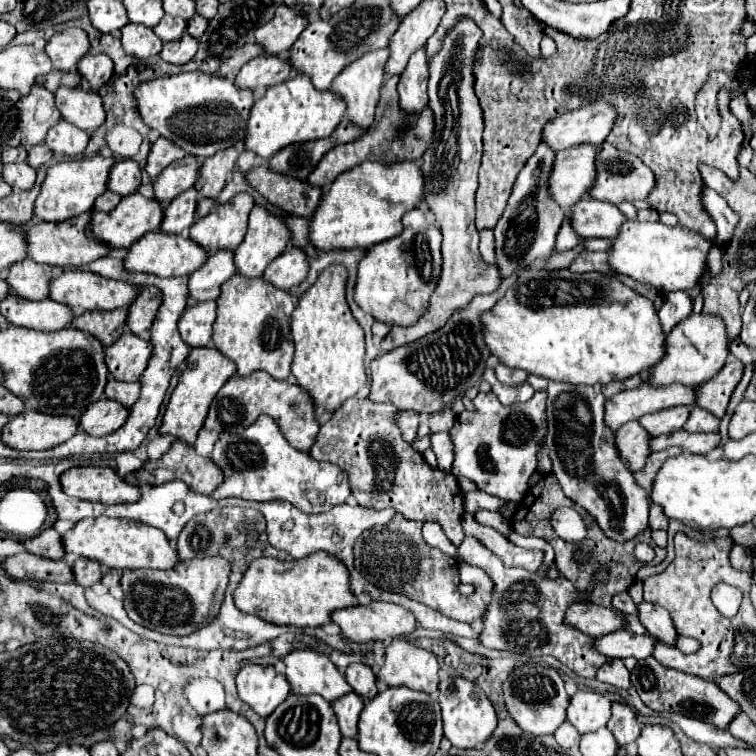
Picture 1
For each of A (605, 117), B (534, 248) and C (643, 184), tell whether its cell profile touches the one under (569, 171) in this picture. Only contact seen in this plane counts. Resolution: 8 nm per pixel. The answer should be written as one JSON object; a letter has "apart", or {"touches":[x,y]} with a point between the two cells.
{"A":{"touches":[579,143]},"B":{"touches":[550,186]},"C":{"touches":[596,169]}}

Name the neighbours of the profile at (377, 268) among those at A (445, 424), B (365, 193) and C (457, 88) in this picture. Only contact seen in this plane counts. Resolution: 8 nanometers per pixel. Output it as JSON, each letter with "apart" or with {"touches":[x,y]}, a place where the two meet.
{"A":"apart","B":{"touches":[399,233]},"C":{"touches":[429,298]}}

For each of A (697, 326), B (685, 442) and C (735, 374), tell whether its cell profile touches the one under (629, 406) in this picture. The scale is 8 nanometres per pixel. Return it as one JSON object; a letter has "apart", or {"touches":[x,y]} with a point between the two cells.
{"A":{"touches":[672,383]},"B":"apart","C":{"touches":[696,396]}}

